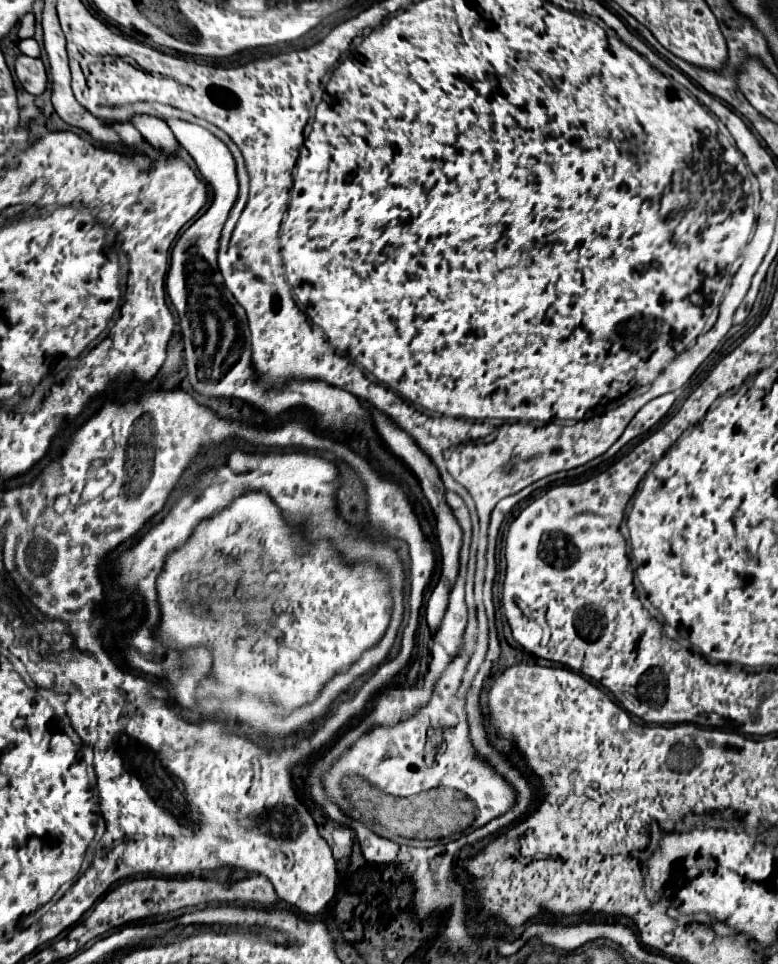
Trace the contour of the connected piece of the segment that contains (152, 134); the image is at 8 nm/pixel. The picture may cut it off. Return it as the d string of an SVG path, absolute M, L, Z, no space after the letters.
M138 114L132 118L132 124L140 130L140 134L154 146L160 148L164 152L174 152L178 142L172 134L172 130L168 128L168 124L156 116L146 116L146 114Z

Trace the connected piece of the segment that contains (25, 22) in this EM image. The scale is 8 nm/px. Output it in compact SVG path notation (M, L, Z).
M26 14L20 20L20 30L18 30L20 38L32 38L34 36L34 14Z

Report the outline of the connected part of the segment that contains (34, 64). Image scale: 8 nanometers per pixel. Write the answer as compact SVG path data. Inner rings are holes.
M18 56L16 58L16 76L22 84L22 88L34 96L42 94L46 90L46 70L40 58L28 58L28 56Z

